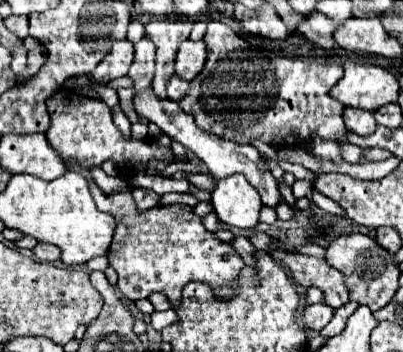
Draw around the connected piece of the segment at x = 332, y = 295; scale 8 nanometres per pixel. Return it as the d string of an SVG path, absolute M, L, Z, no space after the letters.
M285 253L281 257L281 261L285 263L291 277L301 287L321 289L325 295L325 305L339 309L341 305L345 305L349 301L343 275L337 269L329 267L329 263L325 259L309 257L309 255L301 255L301 253Z

